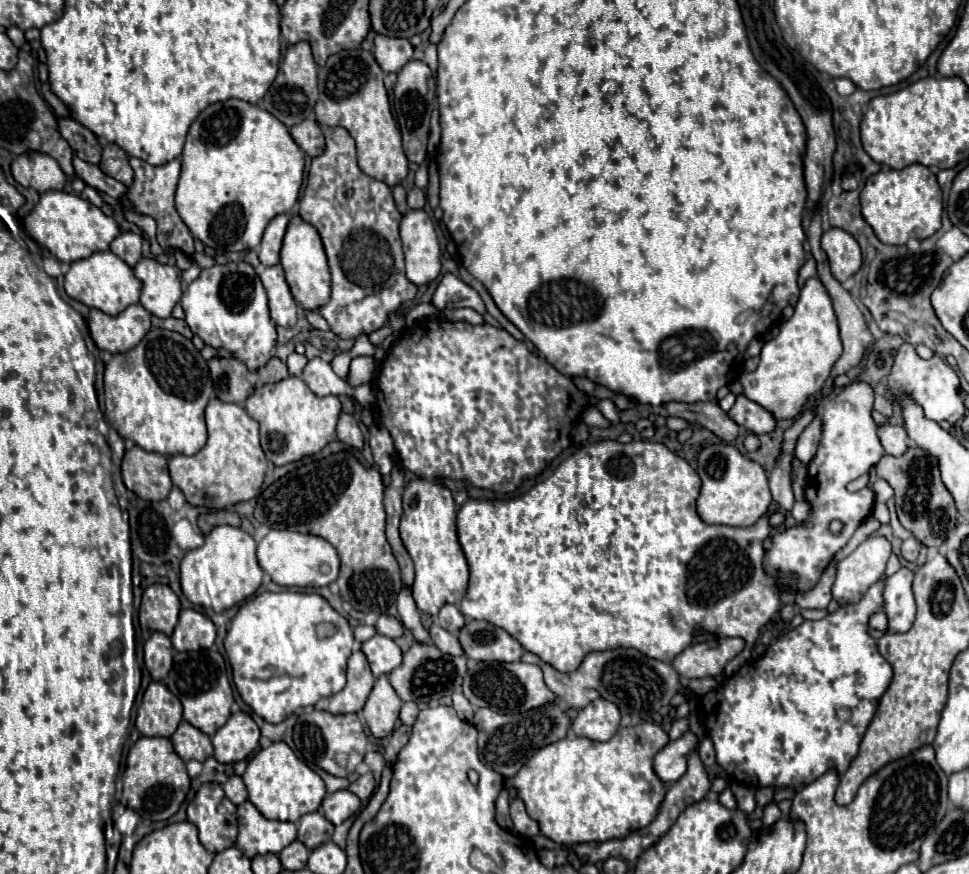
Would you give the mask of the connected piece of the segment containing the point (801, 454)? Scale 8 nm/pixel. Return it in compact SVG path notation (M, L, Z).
M816 417L800 435L796 443L796 459L800 459L804 465L812 461L812 455L816 455L816 447L820 443L820 417Z

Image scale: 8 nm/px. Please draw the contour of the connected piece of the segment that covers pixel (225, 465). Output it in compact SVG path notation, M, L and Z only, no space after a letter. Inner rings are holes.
M210 399L206 407L206 427L208 443L196 455L174 455L168 459L172 483L180 487L188 503L208 509L230 507L256 497L268 465L258 439L258 423L242 405Z

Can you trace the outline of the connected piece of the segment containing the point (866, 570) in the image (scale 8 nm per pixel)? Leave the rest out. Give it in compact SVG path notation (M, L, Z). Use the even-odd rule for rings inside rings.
M870 537L862 541L854 553L838 563L838 575L832 585L832 597L842 605L858 603L868 587L884 577L886 561L892 545L886 537Z

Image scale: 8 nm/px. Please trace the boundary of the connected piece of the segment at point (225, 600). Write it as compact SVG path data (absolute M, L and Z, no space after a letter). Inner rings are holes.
M216 525L204 537L204 545L188 551L180 563L180 583L182 593L194 605L202 609L214 609L222 613L224 609L248 599L262 583L262 569L256 559L256 541L232 525Z

